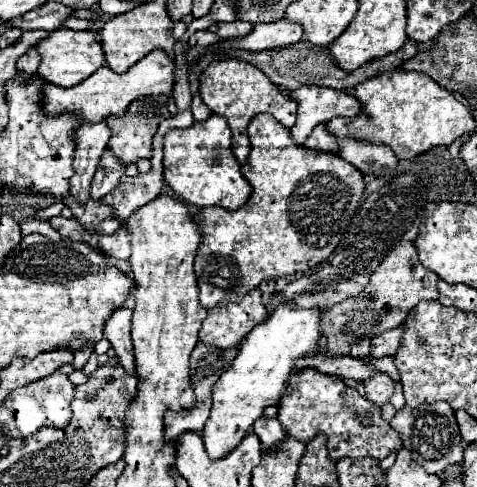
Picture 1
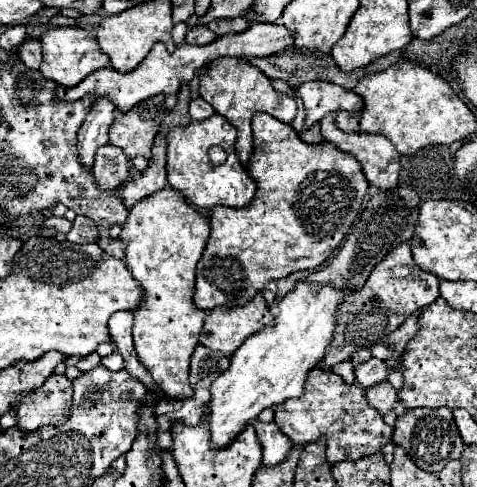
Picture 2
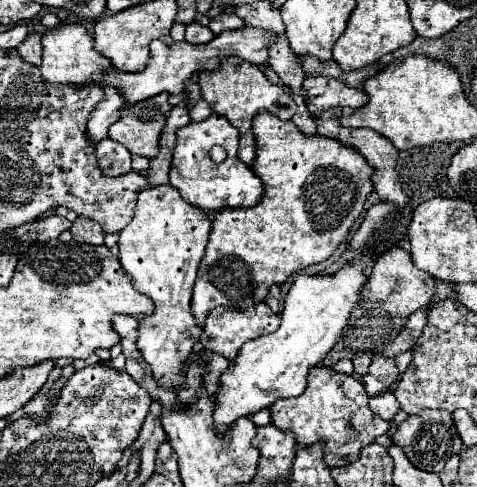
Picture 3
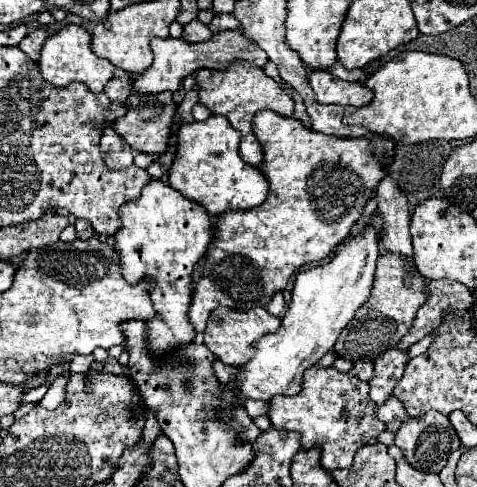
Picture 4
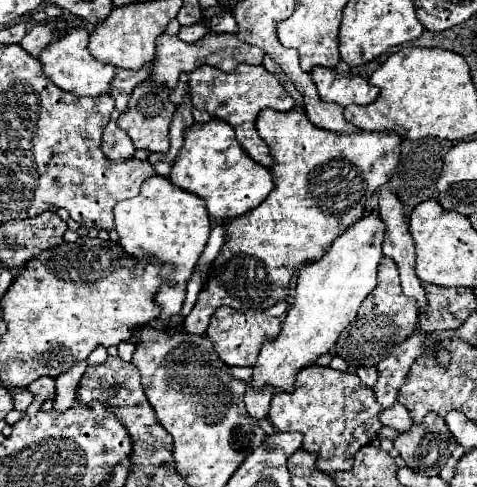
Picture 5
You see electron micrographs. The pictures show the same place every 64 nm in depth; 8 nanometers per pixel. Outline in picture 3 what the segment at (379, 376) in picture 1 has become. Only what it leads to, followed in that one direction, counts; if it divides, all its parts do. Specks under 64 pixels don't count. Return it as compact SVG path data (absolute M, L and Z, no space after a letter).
M392 390L382 392L382 394L374 396L374 398L370 398L370 400L368 400L368 406L372 408L372 412L376 412L376 414L378 414L380 418L384 418L384 420L392 420L394 414L400 410L400 406L398 406Z

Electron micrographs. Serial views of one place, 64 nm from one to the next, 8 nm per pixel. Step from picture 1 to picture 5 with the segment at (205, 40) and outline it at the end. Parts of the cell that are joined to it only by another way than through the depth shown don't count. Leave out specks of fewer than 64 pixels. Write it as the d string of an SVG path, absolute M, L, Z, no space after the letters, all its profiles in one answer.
M196 22L196 24L192 24L192 26L182 26L178 38L184 40L184 42L196 42L196 40L204 38L208 32L210 32L210 30L206 28L206 24Z

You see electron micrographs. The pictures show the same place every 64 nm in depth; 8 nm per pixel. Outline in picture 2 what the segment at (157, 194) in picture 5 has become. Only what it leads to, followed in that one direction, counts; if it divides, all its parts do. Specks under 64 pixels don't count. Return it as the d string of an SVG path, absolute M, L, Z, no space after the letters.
M164 188L156 192L156 196L150 196L148 200L140 200L130 214L128 220L122 226L120 238L126 242L126 260L130 266L130 272L134 280L140 284L142 290L142 304L134 312L134 346L140 364L152 374L156 390L164 394L168 400L184 400L192 398L194 390L188 384L188 370L190 370L190 356L194 348L198 346L198 336L202 330L202 322L206 318L206 312L200 310L194 304L194 274L196 264L204 252L206 240L210 234L208 218L198 214L182 196L180 192L172 188Z

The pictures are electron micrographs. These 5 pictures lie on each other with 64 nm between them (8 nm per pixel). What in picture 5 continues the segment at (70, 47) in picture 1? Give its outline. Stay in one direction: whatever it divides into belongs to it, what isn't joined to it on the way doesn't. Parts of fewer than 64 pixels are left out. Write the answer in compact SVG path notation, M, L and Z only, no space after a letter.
M74 28L68 32L68 36L62 36L56 42L50 42L42 52L40 52L40 64L44 68L44 74L48 80L52 80L56 86L68 92L76 92L76 96L100 96L108 94L108 84L114 78L114 66L104 64L92 58L88 52L88 30L86 28Z

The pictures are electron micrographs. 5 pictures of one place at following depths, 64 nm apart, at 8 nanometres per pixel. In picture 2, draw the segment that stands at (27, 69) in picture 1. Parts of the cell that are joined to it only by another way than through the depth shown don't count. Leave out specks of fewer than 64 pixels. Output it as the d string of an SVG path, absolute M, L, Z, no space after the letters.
M38 40L24 42L24 46L20 48L20 60L22 60L22 64L26 68L38 70L40 64L42 64L42 48L40 48L40 42Z

